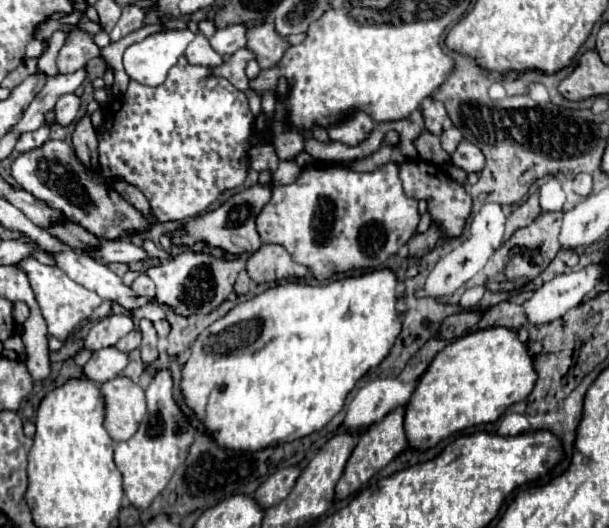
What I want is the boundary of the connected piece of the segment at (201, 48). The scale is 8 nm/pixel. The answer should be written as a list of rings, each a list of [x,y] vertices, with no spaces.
[[[201,33],[195,35],[195,39],[189,43],[189,47],[185,49],[185,57],[191,65],[209,65],[209,67],[217,67],[223,63],[221,55],[213,51],[209,43],[209,39]]]

